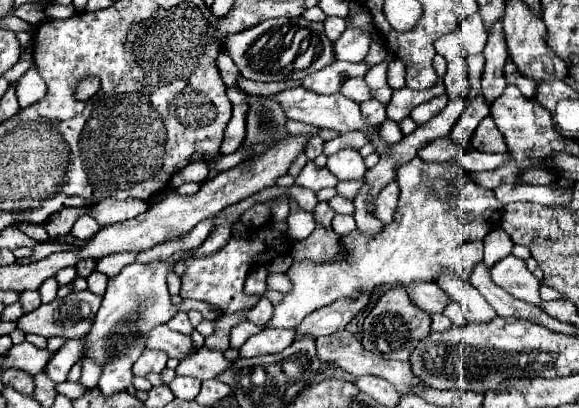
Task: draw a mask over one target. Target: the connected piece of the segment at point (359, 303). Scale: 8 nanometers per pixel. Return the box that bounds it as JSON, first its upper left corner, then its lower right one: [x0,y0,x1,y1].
[295,294,369,340]

